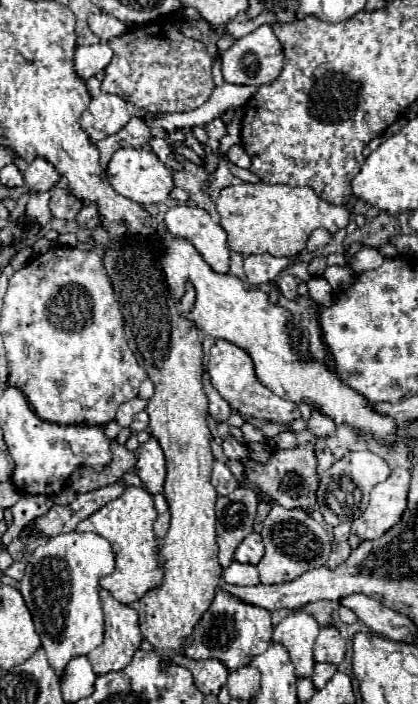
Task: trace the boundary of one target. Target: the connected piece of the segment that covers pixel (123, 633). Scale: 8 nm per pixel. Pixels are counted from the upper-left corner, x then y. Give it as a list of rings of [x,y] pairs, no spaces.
[[[101,590],[99,596],[101,596],[101,602],[103,602],[103,612],[105,612],[105,640],[103,640],[101,646],[97,646],[93,652],[89,652],[87,658],[89,658],[95,674],[107,674],[107,672],[123,670],[131,662],[133,654],[139,650],[141,632],[139,632],[135,608],[117,602],[107,590]]]

